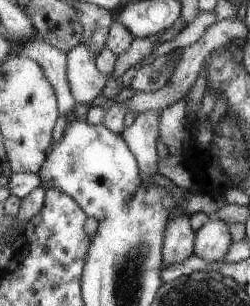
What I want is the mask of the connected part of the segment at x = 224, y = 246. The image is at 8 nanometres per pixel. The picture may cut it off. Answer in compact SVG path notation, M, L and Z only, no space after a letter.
M211 217L196 232L196 239L193 241L193 255L206 262L221 262L226 252L229 252L231 243L228 224Z

